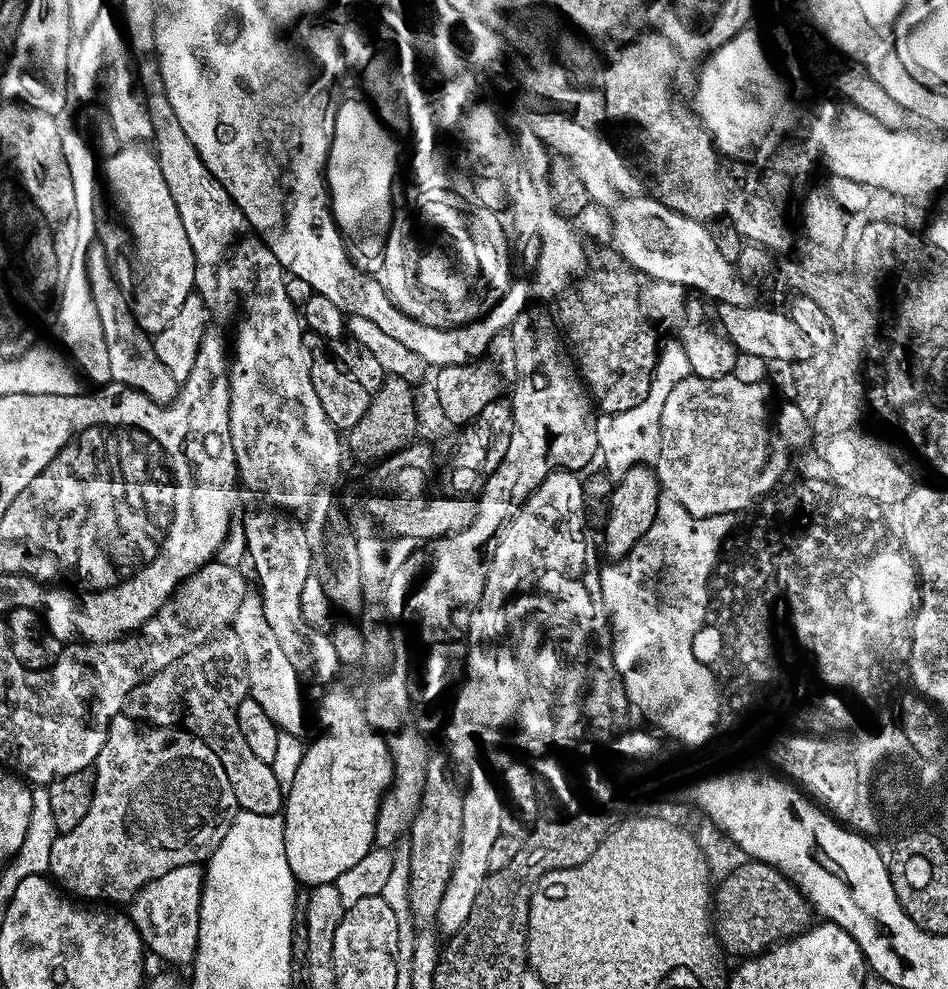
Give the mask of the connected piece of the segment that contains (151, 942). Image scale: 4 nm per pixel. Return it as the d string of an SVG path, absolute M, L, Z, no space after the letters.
M200 864L178 866L162 878L154 878L133 895L130 901L130 919L143 940L145 949L172 964L191 965L196 956L200 892L204 889L204 873Z

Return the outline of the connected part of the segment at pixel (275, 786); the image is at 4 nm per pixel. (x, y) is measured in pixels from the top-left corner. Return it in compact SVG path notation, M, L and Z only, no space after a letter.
M217 635L199 651L186 654L138 684L127 698L126 712L132 719L153 726L187 725L218 754L218 762L222 762L222 770L230 778L237 805L246 812L274 816L281 811L285 793L276 777L277 769L257 758L242 738L238 706L250 696L250 656L244 653L244 644L238 637L228 635Z

